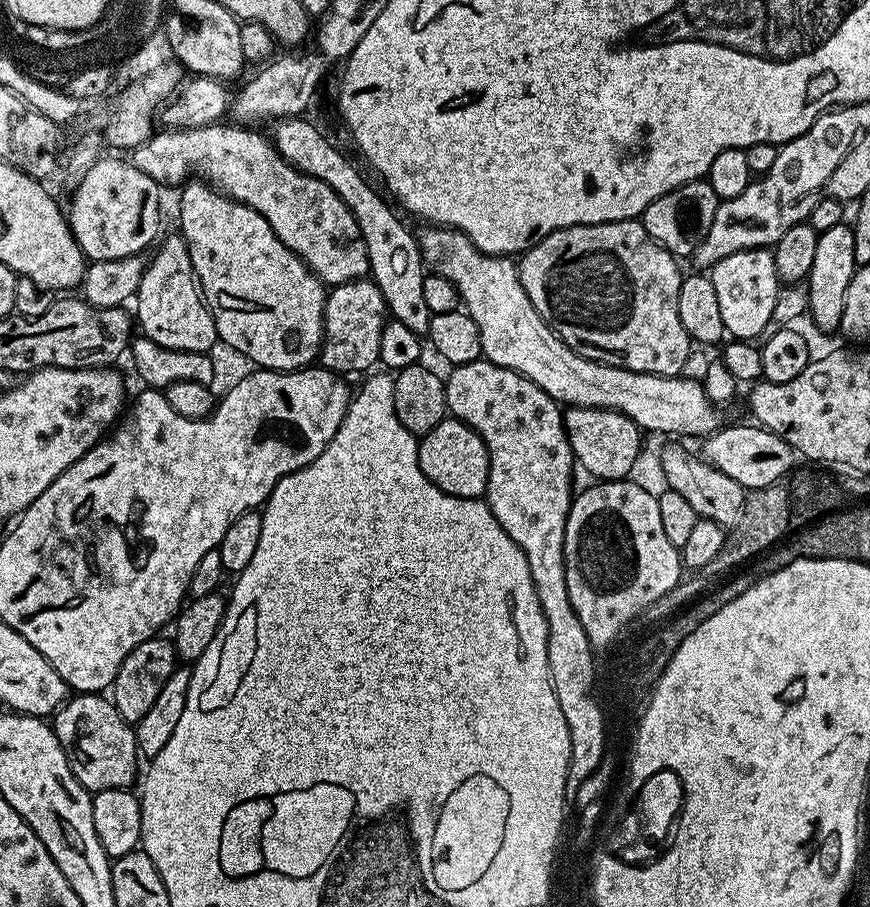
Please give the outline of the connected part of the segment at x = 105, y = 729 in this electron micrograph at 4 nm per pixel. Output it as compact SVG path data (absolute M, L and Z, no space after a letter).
M73 695L56 709L51 726L64 753L69 758L80 756L78 775L89 792L95 794L115 788L131 789L135 780L137 783L136 729L124 721L122 714L118 714L107 695Z

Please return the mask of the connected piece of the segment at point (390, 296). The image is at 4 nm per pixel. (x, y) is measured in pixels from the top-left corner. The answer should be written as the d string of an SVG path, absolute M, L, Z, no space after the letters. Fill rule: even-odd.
M292 117L279 120L273 128L270 139L287 164L294 166L302 174L326 182L326 186L330 186L330 190L334 190L334 194L338 194L338 198L342 198L342 202L346 202L346 206L354 214L366 246L370 278L376 283L378 290L382 290L387 315L402 322L402 326L408 327L416 336L427 337L434 314L430 306L426 306L426 297L422 291L426 269L417 233L412 233L396 217L397 209L368 185L367 178L323 136L318 127L308 121L308 118Z

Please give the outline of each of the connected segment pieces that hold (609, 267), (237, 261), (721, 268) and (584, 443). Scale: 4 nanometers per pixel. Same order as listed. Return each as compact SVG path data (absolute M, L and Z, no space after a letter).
M639 219L615 220L605 224L575 224L569 228L559 228L557 232L551 232L544 236L538 243L533 244L527 252L519 257L518 267L520 269L520 281L530 298L534 302L534 310L552 329L556 331L562 342L570 346L582 358L590 358L594 362L602 362L610 366L618 366L635 372L645 372L655 376L678 376L681 375L686 358L694 349L694 341L686 334L682 326L682 318L678 318L678 290L682 279L682 271L678 265L677 257L667 252L644 228Z
M188 182L179 189L180 192L180 228L179 235L183 236L188 253L190 254L190 262L192 263L192 273L196 276L196 283L200 285L201 293L204 297L204 303L208 309L212 311L214 318L214 326L216 327L216 335L219 343L229 344L236 352L241 352L248 360L253 360L253 365L259 366L264 370L273 372L294 372L302 368L307 368L319 357L320 344L324 340L324 298L326 295L326 285L323 280L310 271L304 265L302 258L298 258L298 254L294 254L285 244L274 234L274 230L270 230L270 222L266 222L266 218L262 218L262 214L258 214L258 210L250 210L250 206L240 204L237 200L231 200L225 196L223 192L212 187L207 182Z
M772 248L738 250L738 254L730 254L714 265L710 275L714 290L718 293L718 307L722 313L725 333L732 340L749 342L755 341L755 336L763 337L766 322L770 322L770 314L774 314L774 302L778 302L782 287L774 266Z
M569 407L563 413L564 429L568 435L568 441L572 447L572 454L577 465L580 464L597 481L622 480L633 475L632 467L640 456L640 436L642 430L626 414L606 410L605 408L574 408Z

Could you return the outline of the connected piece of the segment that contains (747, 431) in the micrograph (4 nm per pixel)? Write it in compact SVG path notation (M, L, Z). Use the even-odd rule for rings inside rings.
M755 423L736 424L733 428L721 427L710 436L703 437L702 455L708 464L712 464L722 474L734 478L746 490L765 488L782 479L794 467L792 448L778 434L767 432Z

